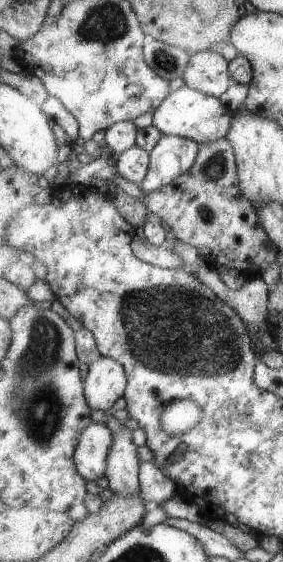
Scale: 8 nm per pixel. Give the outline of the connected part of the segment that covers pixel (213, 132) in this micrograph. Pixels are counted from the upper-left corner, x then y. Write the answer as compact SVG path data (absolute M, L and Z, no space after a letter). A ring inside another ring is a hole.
M184 85L169 94L153 114L153 125L164 135L176 135L194 139L196 142L209 143L223 139L233 125L234 114L220 98L204 94Z

